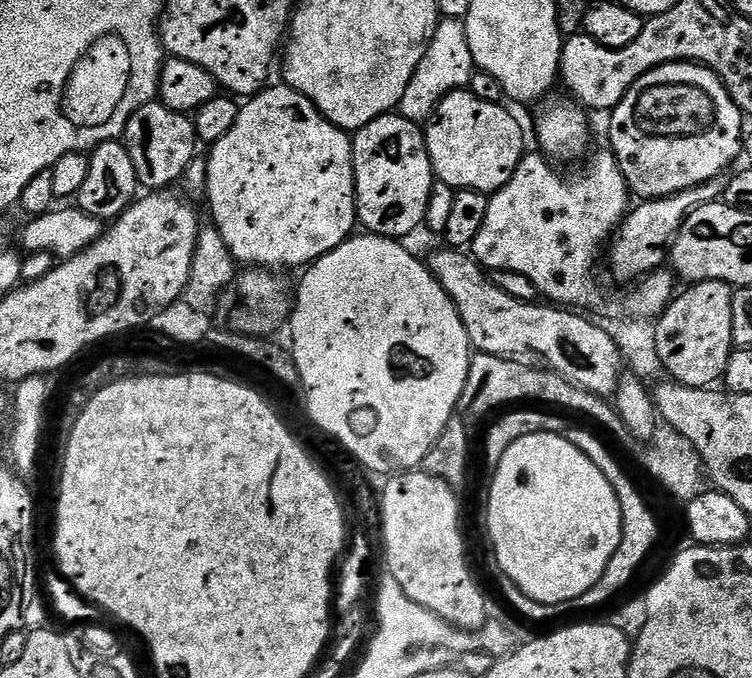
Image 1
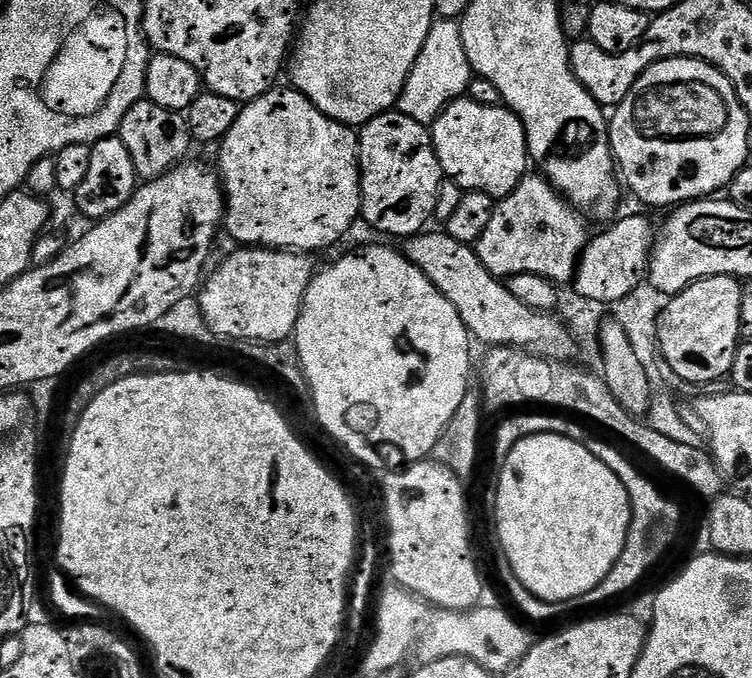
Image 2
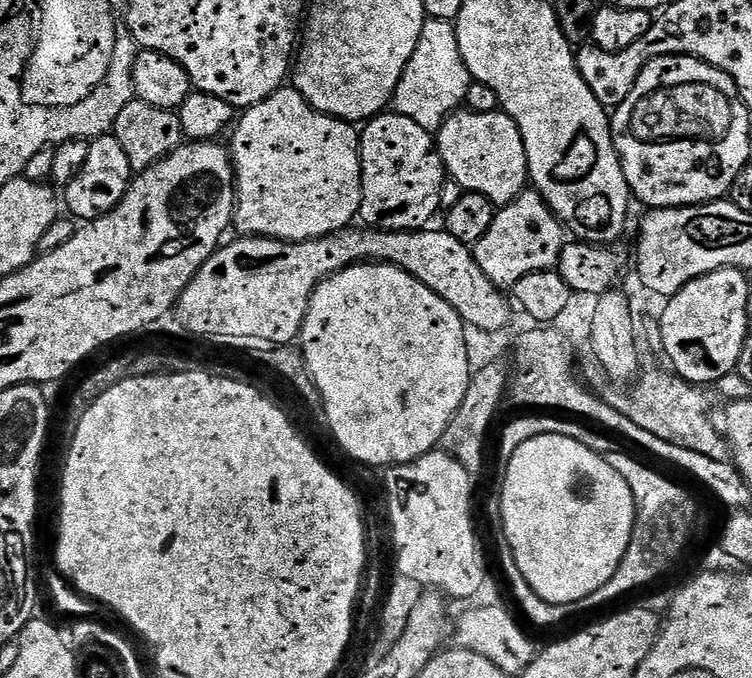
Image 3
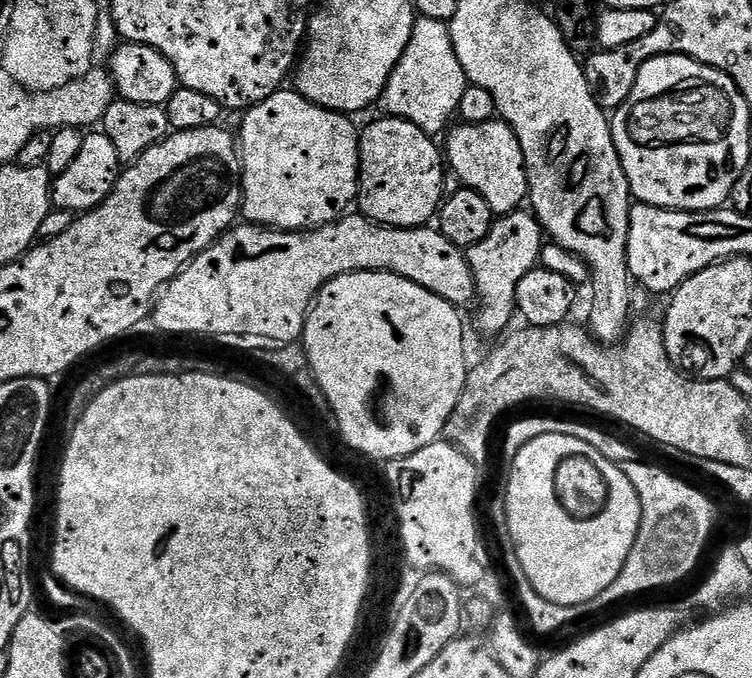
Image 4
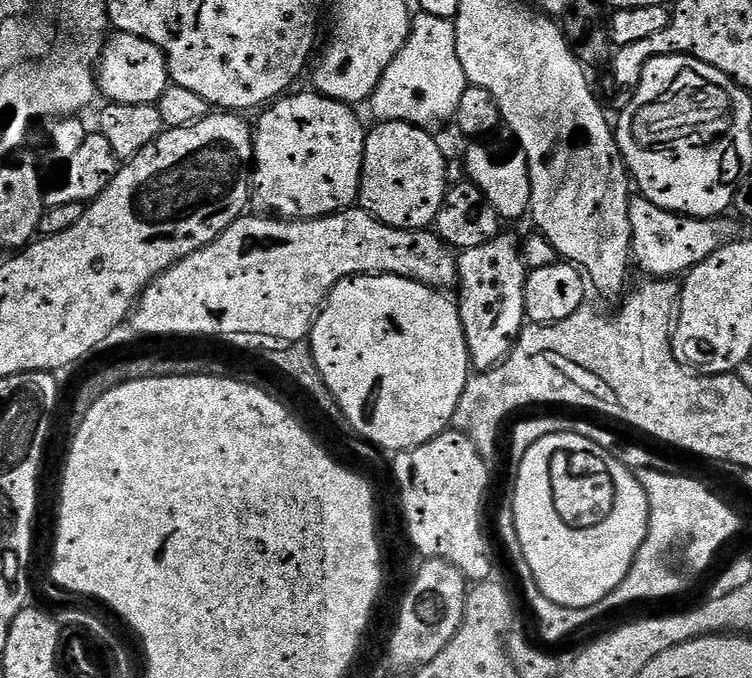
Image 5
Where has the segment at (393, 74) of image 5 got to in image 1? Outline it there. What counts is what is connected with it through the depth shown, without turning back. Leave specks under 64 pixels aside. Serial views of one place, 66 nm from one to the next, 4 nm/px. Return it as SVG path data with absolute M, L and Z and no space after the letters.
M441 19L422 62L418 62L418 70L414 70L414 78L410 78L410 86L406 86L406 94L402 94L398 105L399 115L417 122L431 121L436 115L436 107L451 92L467 89L474 71L468 46L464 20Z

